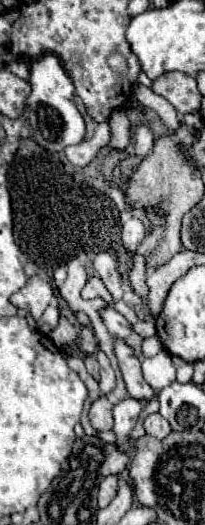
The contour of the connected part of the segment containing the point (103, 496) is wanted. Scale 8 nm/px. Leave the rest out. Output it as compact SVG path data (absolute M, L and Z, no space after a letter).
M107 476L99 484L99 508L105 508L117 494L117 476Z

